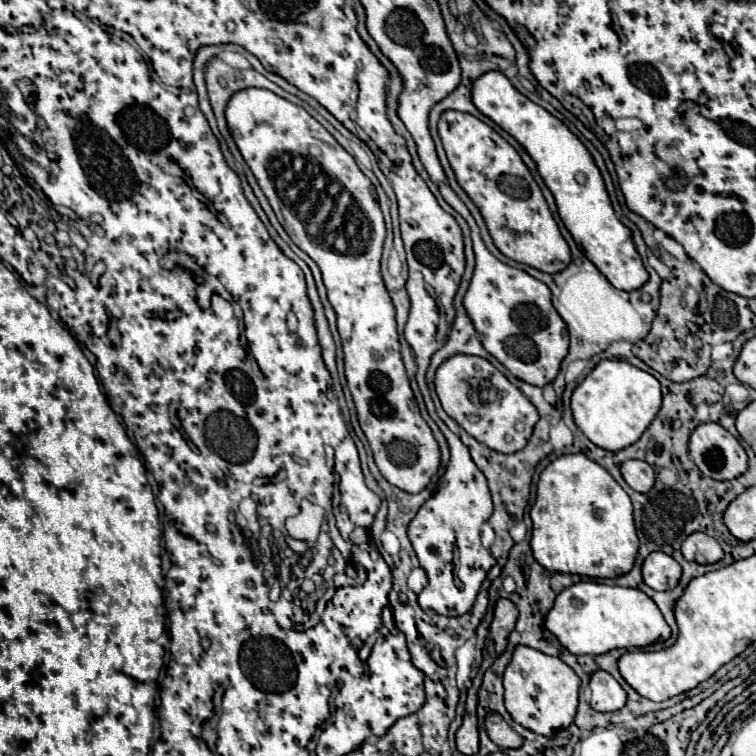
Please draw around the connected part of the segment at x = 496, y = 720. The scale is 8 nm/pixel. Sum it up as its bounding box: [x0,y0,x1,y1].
[485,713,523,749]

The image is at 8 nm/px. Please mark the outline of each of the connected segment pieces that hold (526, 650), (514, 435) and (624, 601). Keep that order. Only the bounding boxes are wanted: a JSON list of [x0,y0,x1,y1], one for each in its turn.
[[503,645,579,735],[435,355,539,453],[545,581,671,655]]

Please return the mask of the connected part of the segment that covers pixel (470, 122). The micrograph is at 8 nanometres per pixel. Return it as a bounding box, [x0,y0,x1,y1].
[439,111,571,271]

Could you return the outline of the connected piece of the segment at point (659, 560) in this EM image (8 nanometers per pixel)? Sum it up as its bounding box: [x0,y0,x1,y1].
[643,553,681,591]

